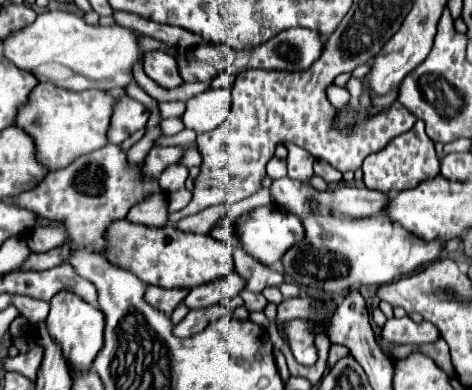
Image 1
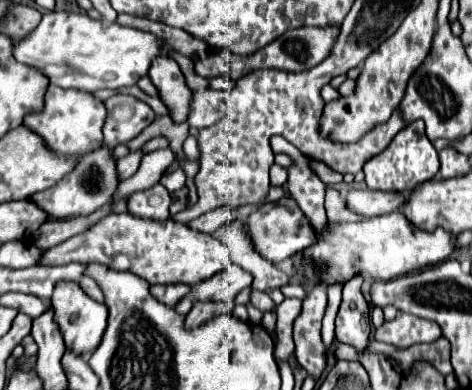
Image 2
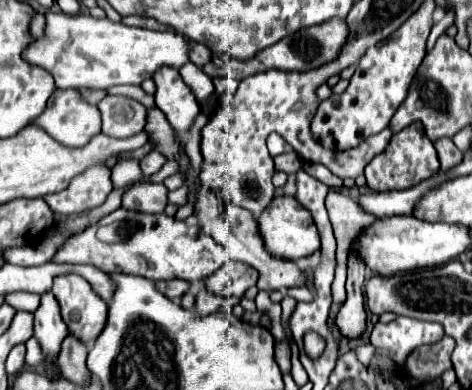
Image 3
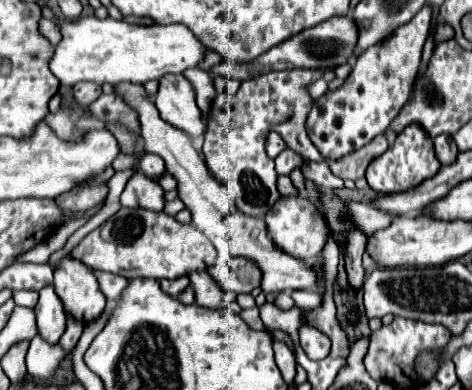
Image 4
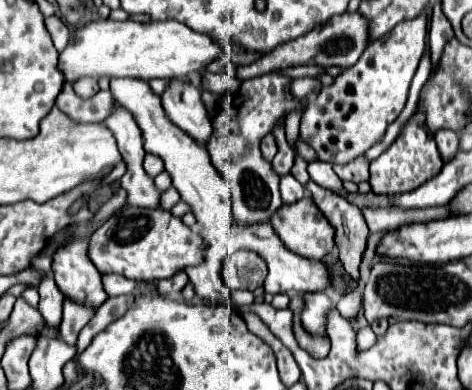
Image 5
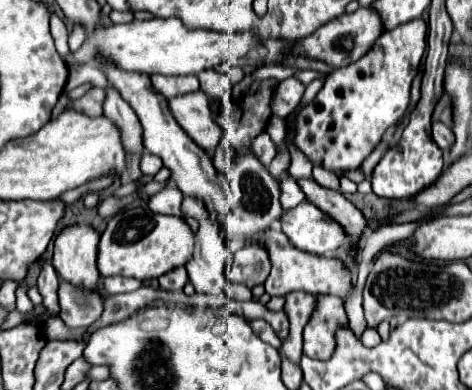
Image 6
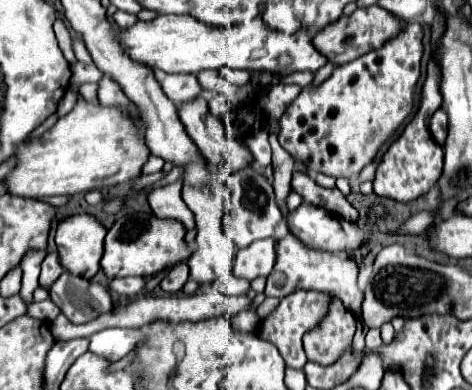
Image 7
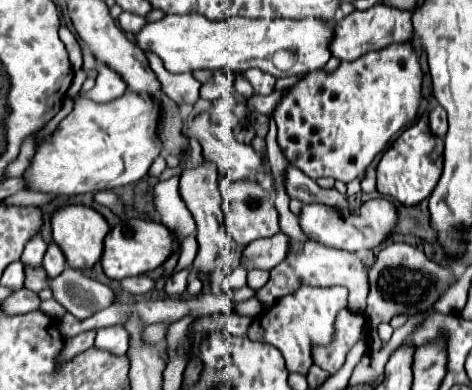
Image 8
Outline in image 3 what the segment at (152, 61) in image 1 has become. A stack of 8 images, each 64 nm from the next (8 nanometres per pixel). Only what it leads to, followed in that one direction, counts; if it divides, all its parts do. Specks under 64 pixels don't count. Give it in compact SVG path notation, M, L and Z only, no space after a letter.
M160 68L152 76L156 84L156 106L166 114L170 126L178 132L188 132L200 106L192 90L184 84L176 68Z

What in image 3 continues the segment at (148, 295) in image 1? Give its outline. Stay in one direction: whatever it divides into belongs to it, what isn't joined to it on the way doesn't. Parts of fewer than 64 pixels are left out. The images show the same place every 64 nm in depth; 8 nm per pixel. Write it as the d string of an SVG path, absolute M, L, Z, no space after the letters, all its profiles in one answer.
M168 280L168 282L156 282L156 288L158 288L164 296L168 296L170 300L178 300L180 296L184 296L184 294L188 292L190 284L184 282L184 280Z

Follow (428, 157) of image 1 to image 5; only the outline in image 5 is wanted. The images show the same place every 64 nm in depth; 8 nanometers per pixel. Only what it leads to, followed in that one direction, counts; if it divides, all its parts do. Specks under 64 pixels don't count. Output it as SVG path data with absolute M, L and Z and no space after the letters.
M414 114L406 126L402 128L400 136L394 140L394 144L382 152L376 160L370 162L370 186L372 192L376 194L402 194L402 192L410 192L414 188L418 188L420 184L424 184L426 180L430 180L432 176L436 176L442 168L442 158L438 154L438 148L434 144L434 138L430 134L430 130L424 126L424 116L422 114Z

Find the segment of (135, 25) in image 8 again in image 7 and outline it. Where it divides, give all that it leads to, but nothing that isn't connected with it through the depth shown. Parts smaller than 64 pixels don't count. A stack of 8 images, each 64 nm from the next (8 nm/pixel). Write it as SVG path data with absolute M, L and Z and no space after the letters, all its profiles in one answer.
M114 12L114 22L120 26L120 28L128 28L128 26L132 26L132 24L136 24L138 22L138 18L134 16L134 14L128 14L128 12Z

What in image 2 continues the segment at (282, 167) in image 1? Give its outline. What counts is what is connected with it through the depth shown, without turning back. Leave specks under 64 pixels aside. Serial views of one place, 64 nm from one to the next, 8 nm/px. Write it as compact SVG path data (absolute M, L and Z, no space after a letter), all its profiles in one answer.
M274 164L274 166L270 168L270 182L272 182L272 186L286 184L286 178L288 178L288 174L286 174L286 170L284 170L282 166Z

